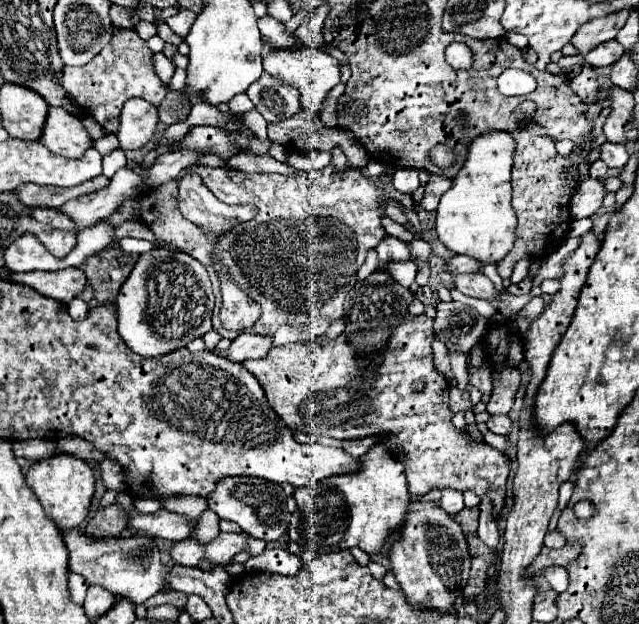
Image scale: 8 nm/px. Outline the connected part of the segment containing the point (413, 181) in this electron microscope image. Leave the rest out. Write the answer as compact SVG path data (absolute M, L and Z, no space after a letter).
M398 169L394 173L394 189L402 193L414 193L418 189L418 171L414 169Z

